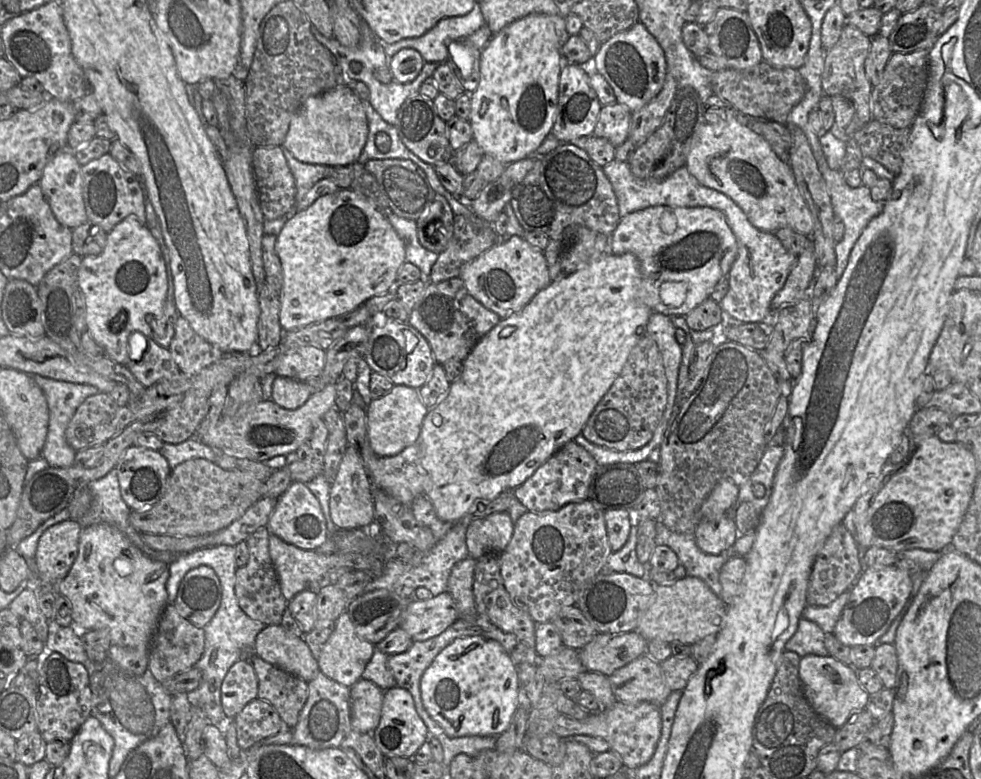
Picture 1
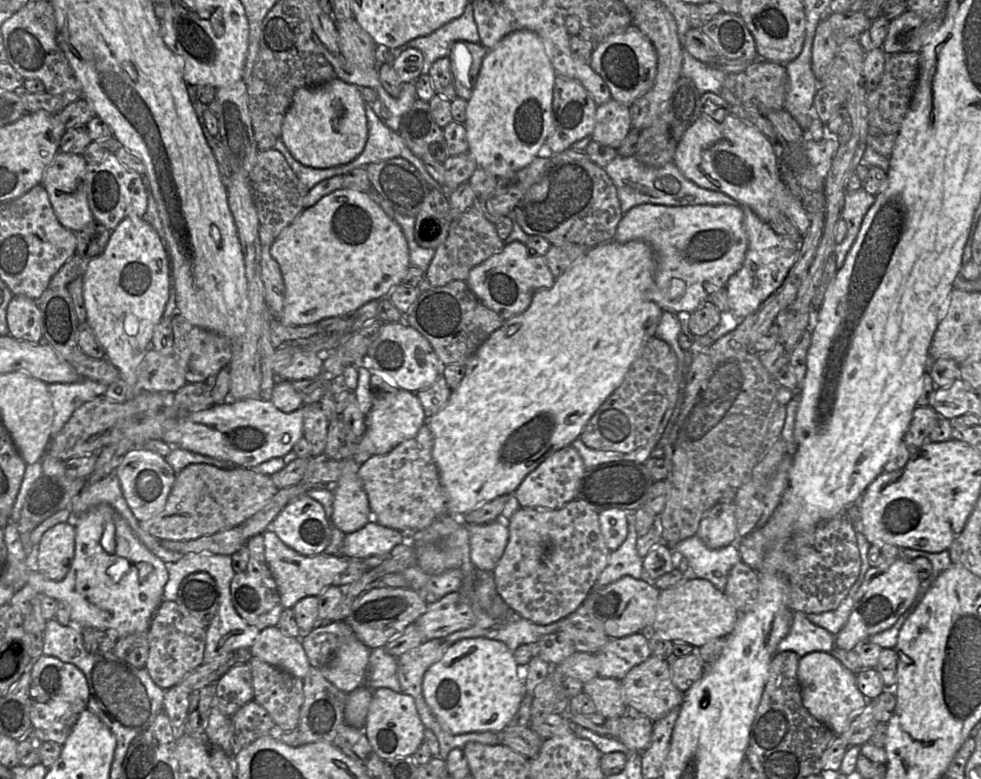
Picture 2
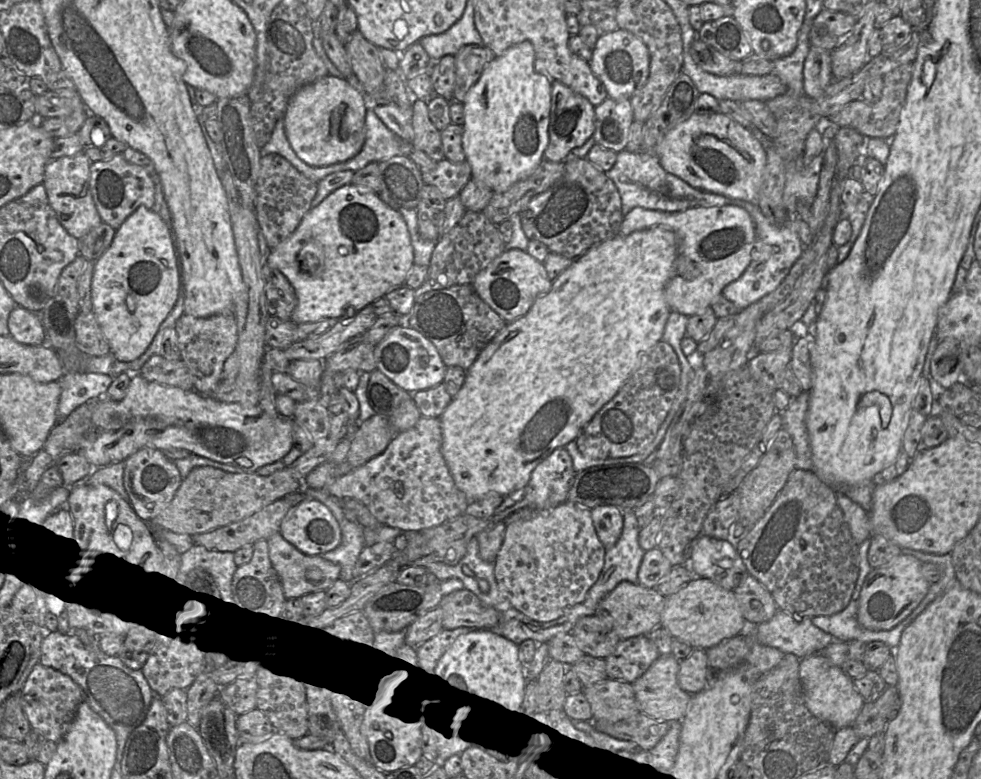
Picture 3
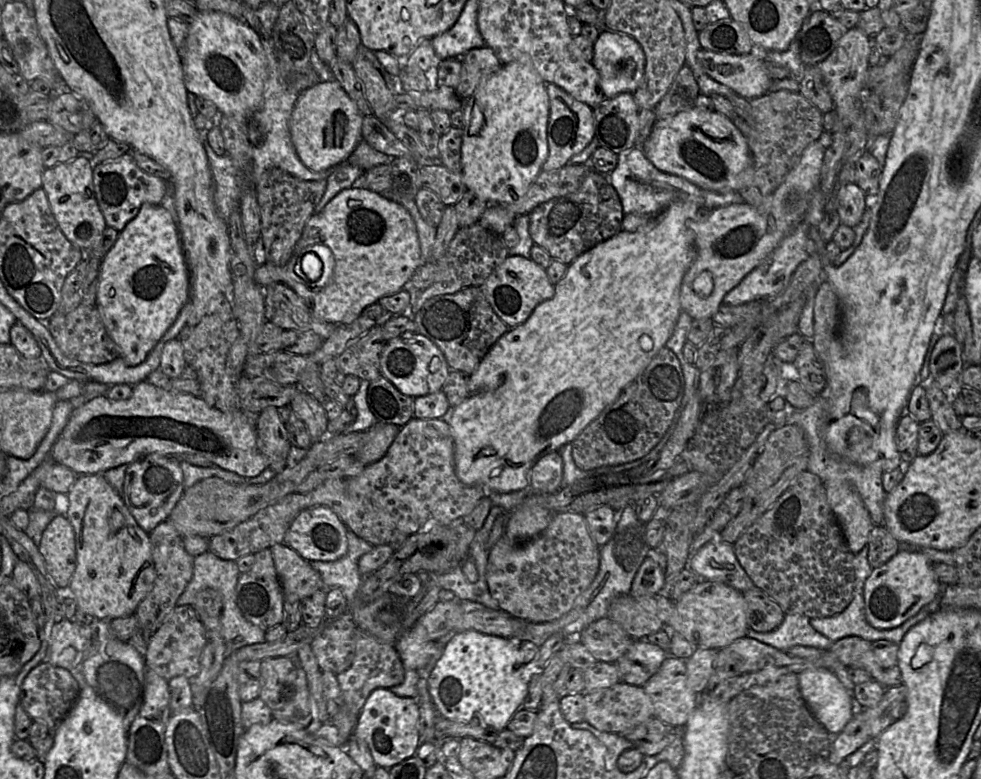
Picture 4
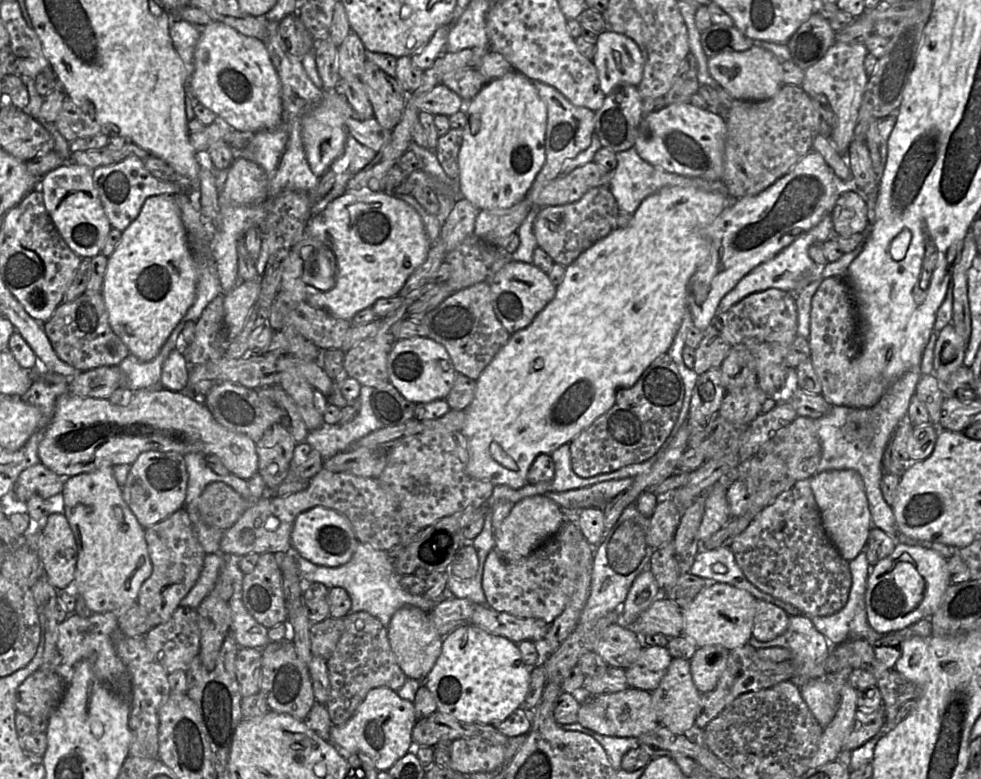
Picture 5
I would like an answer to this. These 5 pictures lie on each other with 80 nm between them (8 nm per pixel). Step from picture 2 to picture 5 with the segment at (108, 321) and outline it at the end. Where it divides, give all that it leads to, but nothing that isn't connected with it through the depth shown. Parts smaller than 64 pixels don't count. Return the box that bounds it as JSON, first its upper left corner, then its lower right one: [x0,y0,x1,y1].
[101,195,197,361]

